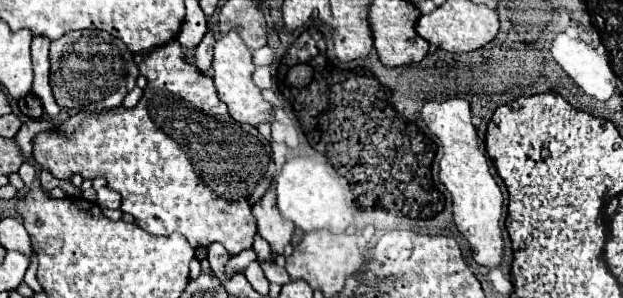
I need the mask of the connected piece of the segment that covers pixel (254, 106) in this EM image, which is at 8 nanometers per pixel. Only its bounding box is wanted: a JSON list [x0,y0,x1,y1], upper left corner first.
[213,31,272,127]

